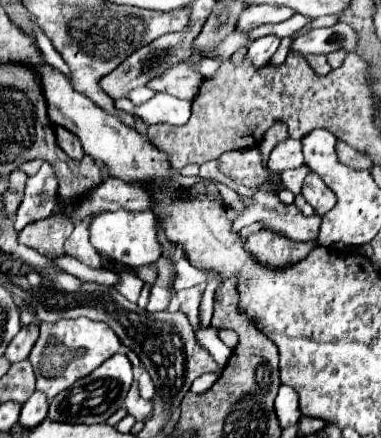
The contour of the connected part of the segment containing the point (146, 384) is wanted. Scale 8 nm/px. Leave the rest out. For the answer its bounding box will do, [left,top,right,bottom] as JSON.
[138,369,154,399]

